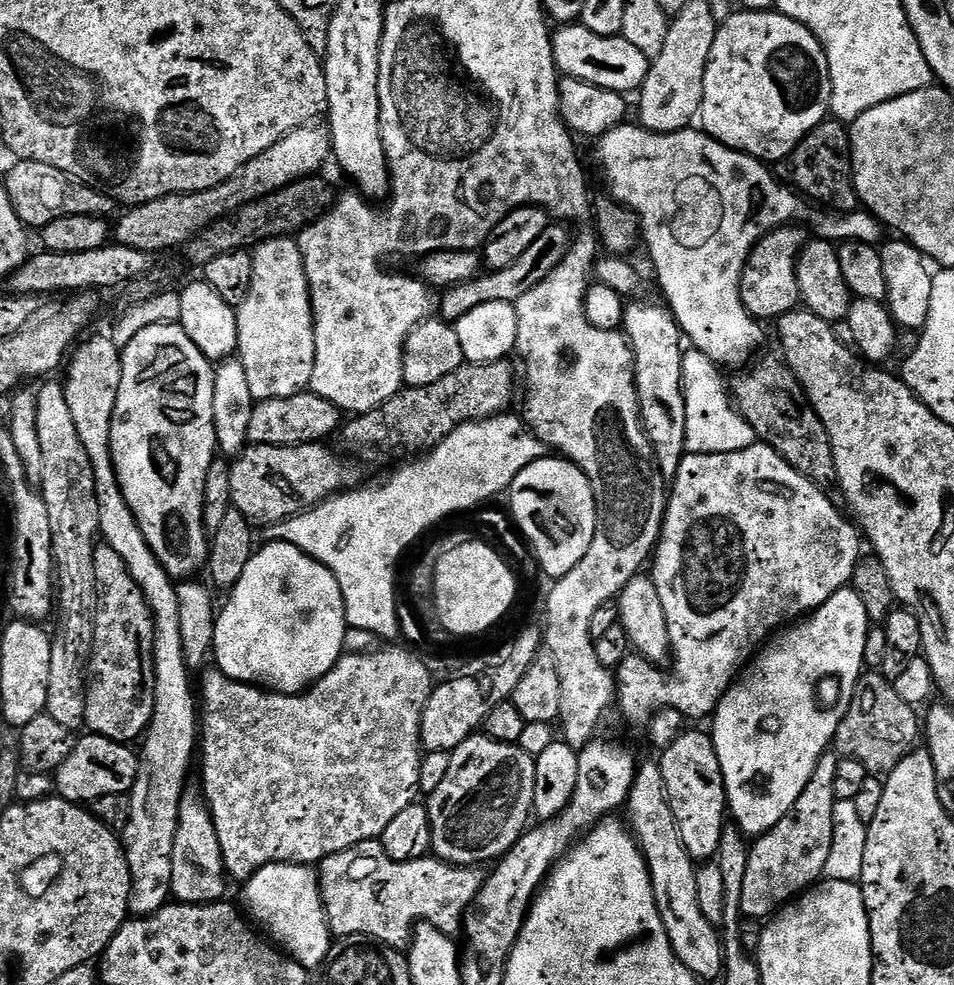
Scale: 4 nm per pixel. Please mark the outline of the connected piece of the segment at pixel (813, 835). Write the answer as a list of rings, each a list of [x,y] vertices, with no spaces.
[[[835,751],[825,752],[824,757],[818,762],[810,782],[806,782],[806,790],[794,802],[790,814],[778,822],[769,832],[755,837],[749,847],[749,861],[746,865],[746,876],[742,883],[740,911],[745,917],[752,920],[763,921],[773,914],[779,913],[785,904],[796,899],[801,892],[812,887],[824,876],[826,858],[830,858],[830,842],[834,838],[834,806],[835,796],[835,772],[838,756]]]

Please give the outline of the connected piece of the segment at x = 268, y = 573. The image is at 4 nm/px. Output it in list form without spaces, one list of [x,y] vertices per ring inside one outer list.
[[[285,540],[257,547],[242,578],[219,609],[212,639],[215,667],[239,684],[259,686],[281,696],[308,691],[345,655],[346,606],[338,578]]]

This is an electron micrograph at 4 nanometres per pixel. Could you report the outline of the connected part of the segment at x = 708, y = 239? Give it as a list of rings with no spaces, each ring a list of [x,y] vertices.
[[[625,122],[619,124],[617,128],[611,128],[604,136],[595,141],[596,144],[596,164],[600,167],[600,172],[608,176],[608,188],[611,199],[618,204],[635,212],[640,218],[640,227],[642,229],[642,240],[646,245],[648,243],[648,252],[652,255],[652,264],[656,267],[656,280],[660,283],[660,288],[664,291],[662,297],[663,303],[676,320],[676,325],[680,327],[681,333],[688,336],[691,347],[697,348],[706,358],[710,358],[721,369],[736,368],[740,370],[745,367],[757,355],[756,351],[760,348],[760,343],[764,340],[764,332],[761,321],[755,316],[751,316],[746,310],[742,298],[740,297],[740,276],[744,273],[744,264],[748,261],[748,256],[752,252],[752,247],[762,239],[767,232],[772,232],[776,228],[783,228],[791,225],[792,220],[800,212],[801,197],[787,183],[778,181],[772,177],[772,172],[767,163],[762,160],[756,160],[752,156],[747,156],[745,152],[739,152],[733,148],[727,148],[722,142],[718,142],[707,132],[703,130],[685,130],[682,132],[661,132],[653,134],[644,131],[643,128],[635,123]]]

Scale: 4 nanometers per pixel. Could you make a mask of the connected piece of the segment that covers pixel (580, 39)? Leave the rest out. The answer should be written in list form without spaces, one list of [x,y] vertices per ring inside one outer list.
[[[581,22],[565,24],[557,29],[552,37],[552,53],[557,69],[564,76],[573,76],[582,82],[621,94],[635,93],[644,85],[650,57],[642,54],[638,46],[626,42],[624,35],[599,36]]]

